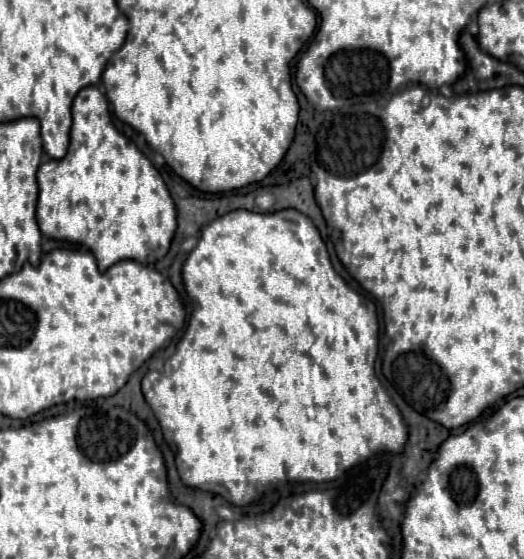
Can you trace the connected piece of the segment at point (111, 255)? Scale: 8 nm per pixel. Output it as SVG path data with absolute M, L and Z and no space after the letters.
M91 85L77 93L73 101L73 129L69 151L59 161L43 163L37 171L37 183L37 223L41 233L55 241L85 245L97 257L101 271L107 271L107 267L123 259L155 265L167 255L177 229L175 203L151 161L115 129L109 113L109 101L103 91L99 91L99 87Z

